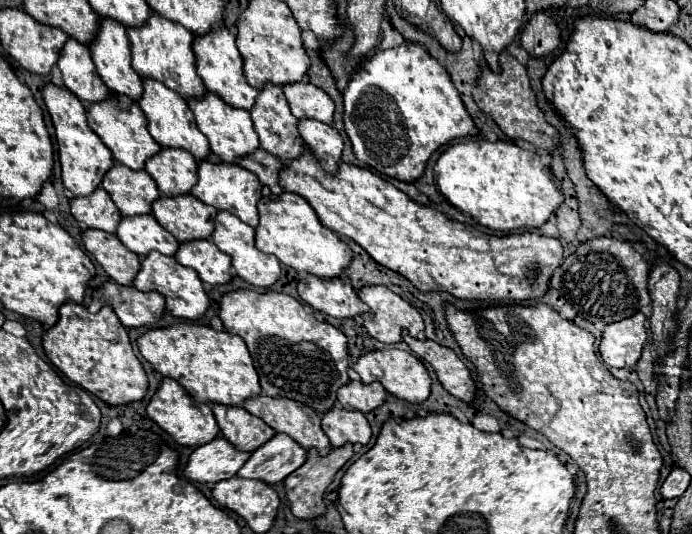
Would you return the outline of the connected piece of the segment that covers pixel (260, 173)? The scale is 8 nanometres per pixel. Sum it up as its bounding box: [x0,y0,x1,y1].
[238,148,286,196]

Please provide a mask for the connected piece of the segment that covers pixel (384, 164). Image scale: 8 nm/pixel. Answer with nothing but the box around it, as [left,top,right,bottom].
[344,42,474,182]

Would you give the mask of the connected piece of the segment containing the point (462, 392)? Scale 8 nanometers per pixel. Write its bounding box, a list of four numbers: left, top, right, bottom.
[404,332,474,404]

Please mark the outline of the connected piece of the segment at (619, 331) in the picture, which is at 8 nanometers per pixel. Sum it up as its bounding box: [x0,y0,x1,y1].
[600,312,646,368]

